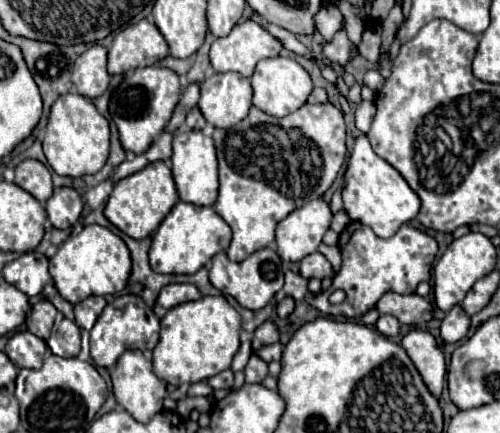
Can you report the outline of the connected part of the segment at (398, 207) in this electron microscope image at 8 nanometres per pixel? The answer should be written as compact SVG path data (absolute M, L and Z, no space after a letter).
M365 134L355 140L353 152L349 156L343 186L343 204L351 220L371 226L373 232L381 238L391 238L401 228L401 224L413 220L421 208L419 196L389 162L373 152Z

